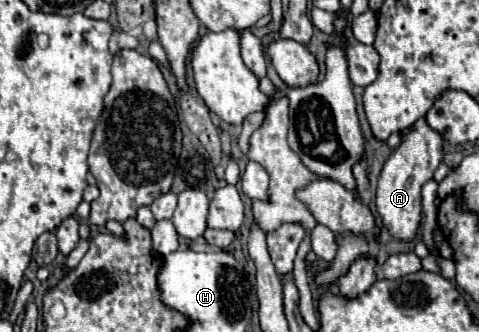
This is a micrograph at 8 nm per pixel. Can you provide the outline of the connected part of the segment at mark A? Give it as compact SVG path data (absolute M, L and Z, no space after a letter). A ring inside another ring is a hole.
M418 119L414 125L402 131L402 143L388 157L378 179L376 189L376 209L382 217L384 227L392 237L410 241L416 237L420 219L422 219L422 185L432 179L436 167L444 159L444 137L434 131L426 119Z

